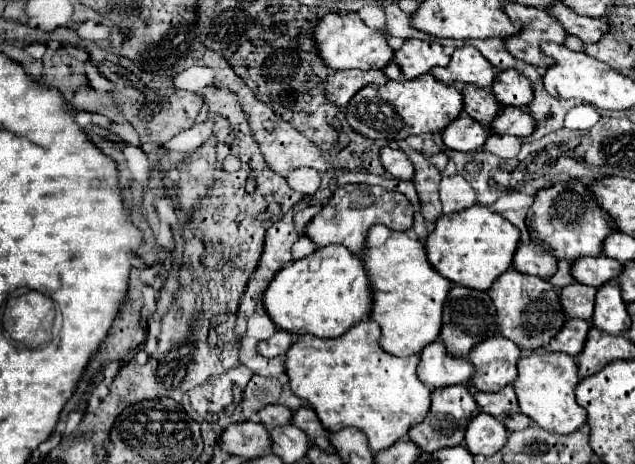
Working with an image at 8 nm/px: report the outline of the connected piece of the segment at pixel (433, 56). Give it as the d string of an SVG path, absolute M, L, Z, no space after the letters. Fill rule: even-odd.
M407 39L405 45L395 51L393 61L399 63L405 79L417 79L423 73L429 73L435 65L447 67L449 55L445 55L443 45L437 41Z

